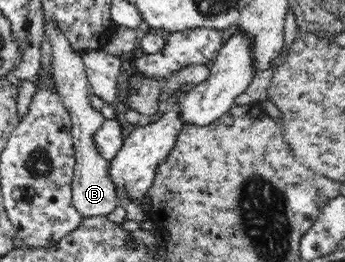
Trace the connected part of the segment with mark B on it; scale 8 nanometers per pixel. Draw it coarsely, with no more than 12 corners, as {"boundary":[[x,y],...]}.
{"boundary":[[55,22],[52,72],[72,120],[76,154],[72,201],[81,216],[119,204],[94,134],[104,118],[87,93],[81,54]]}

